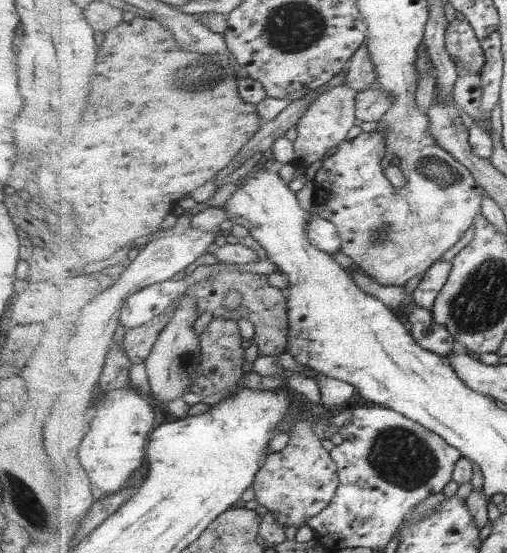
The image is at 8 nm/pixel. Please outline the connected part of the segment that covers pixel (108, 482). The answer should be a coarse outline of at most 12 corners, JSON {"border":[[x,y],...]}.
{"border":[[105,392],[78,452],[98,496],[144,464],[156,403]]}

